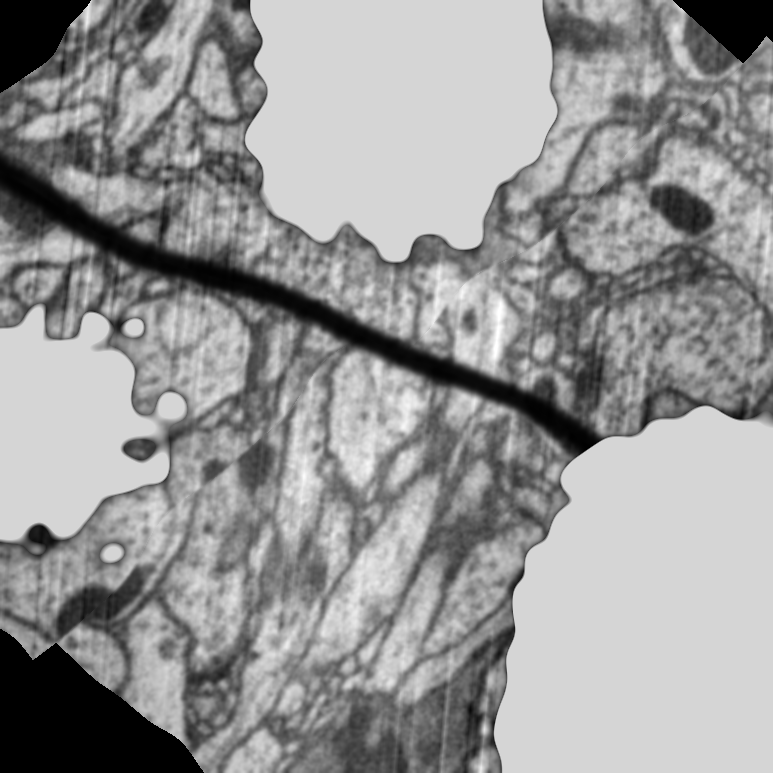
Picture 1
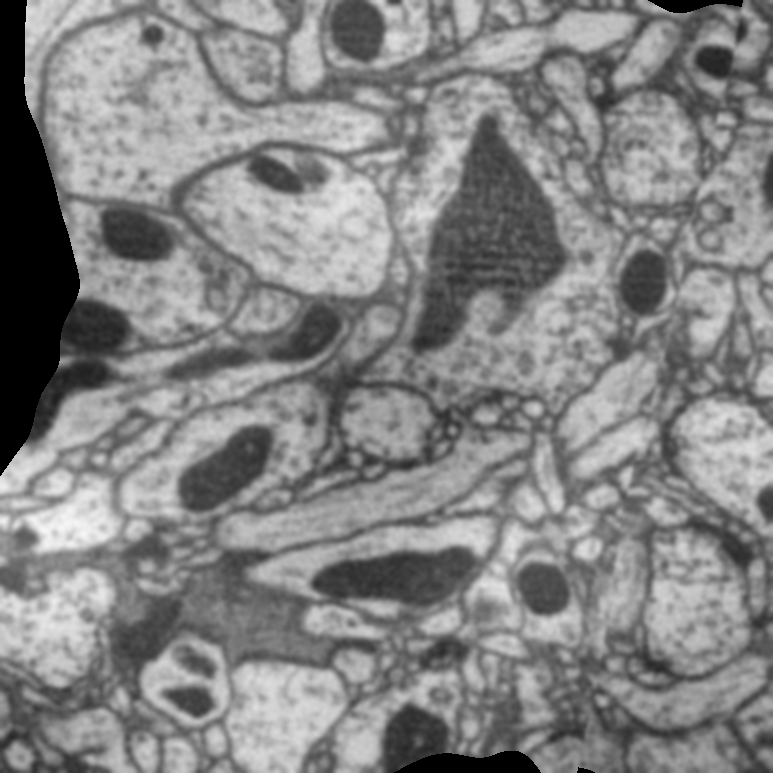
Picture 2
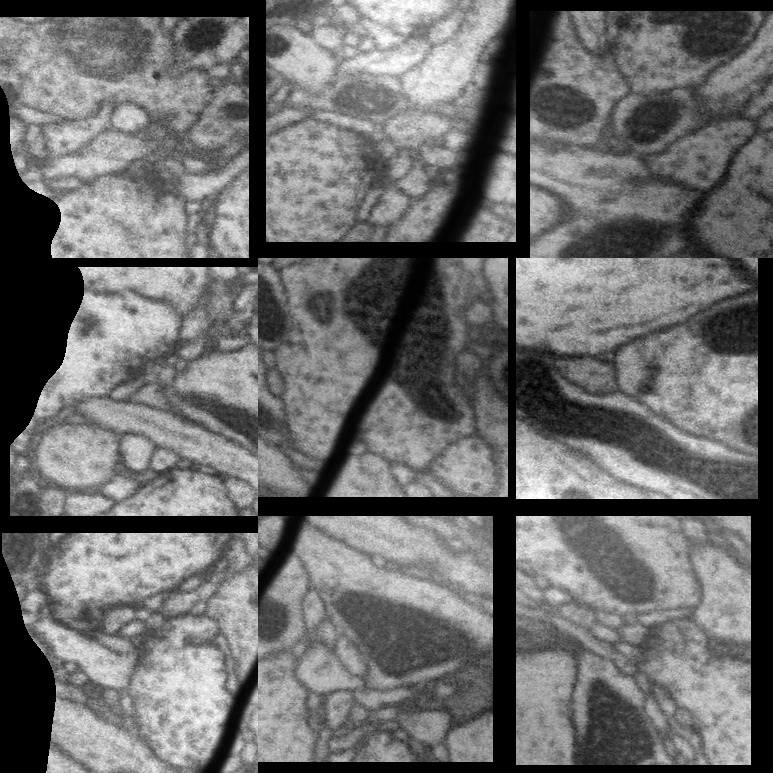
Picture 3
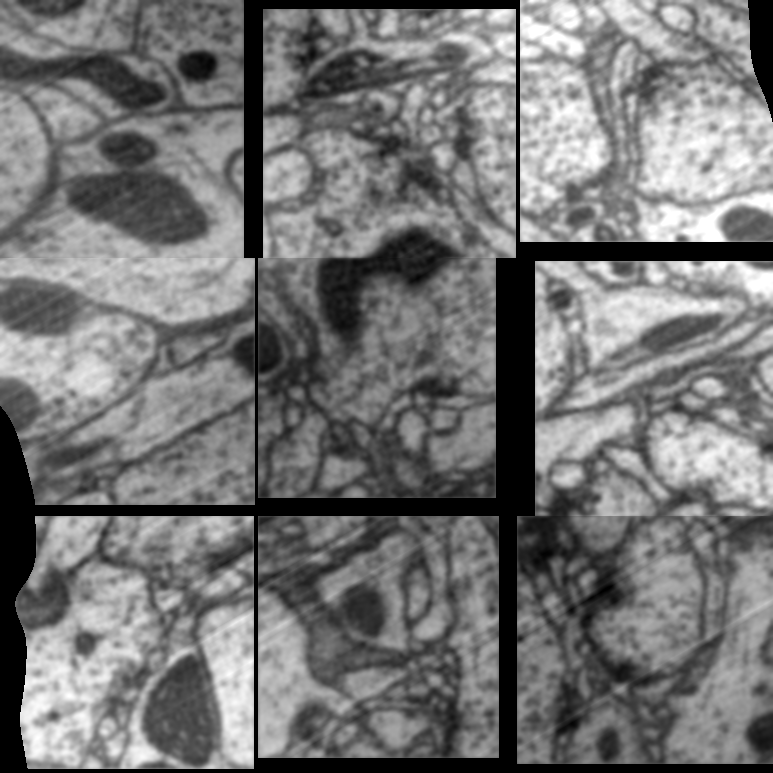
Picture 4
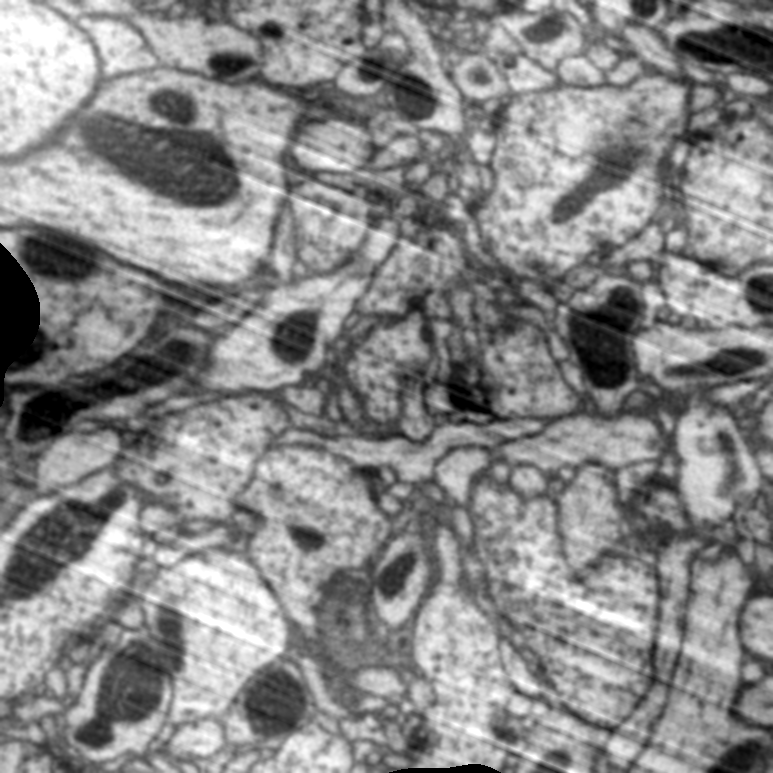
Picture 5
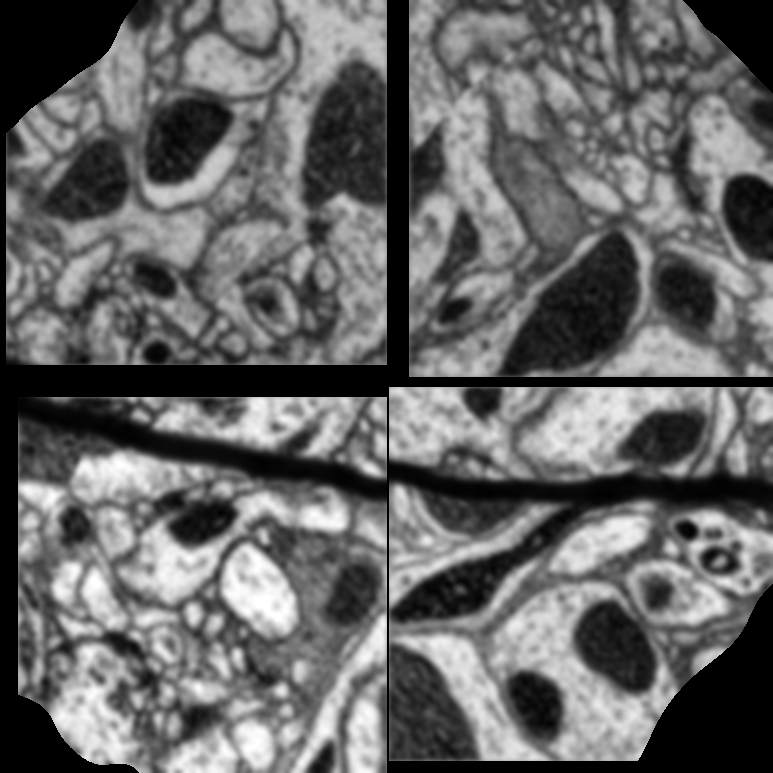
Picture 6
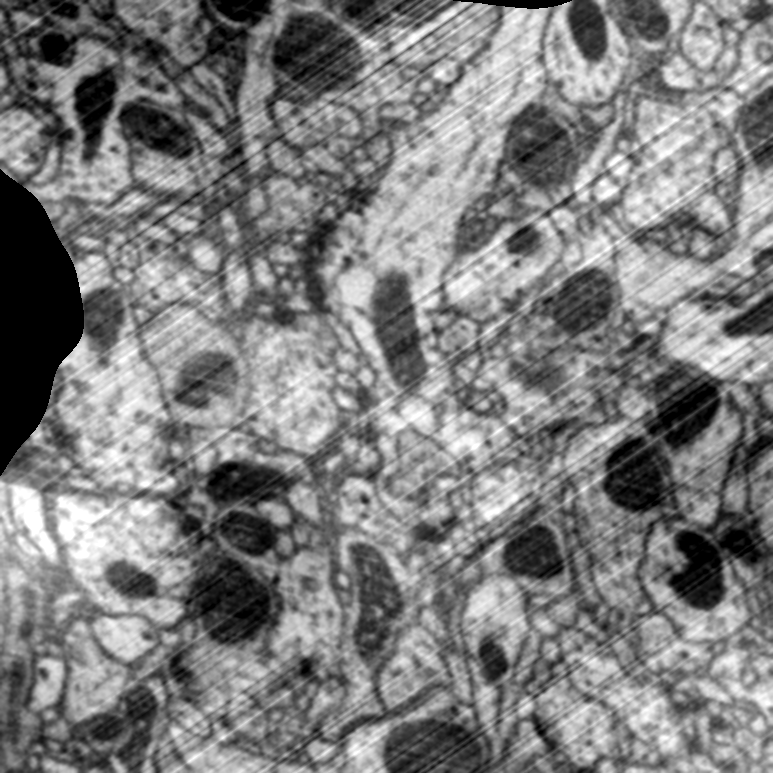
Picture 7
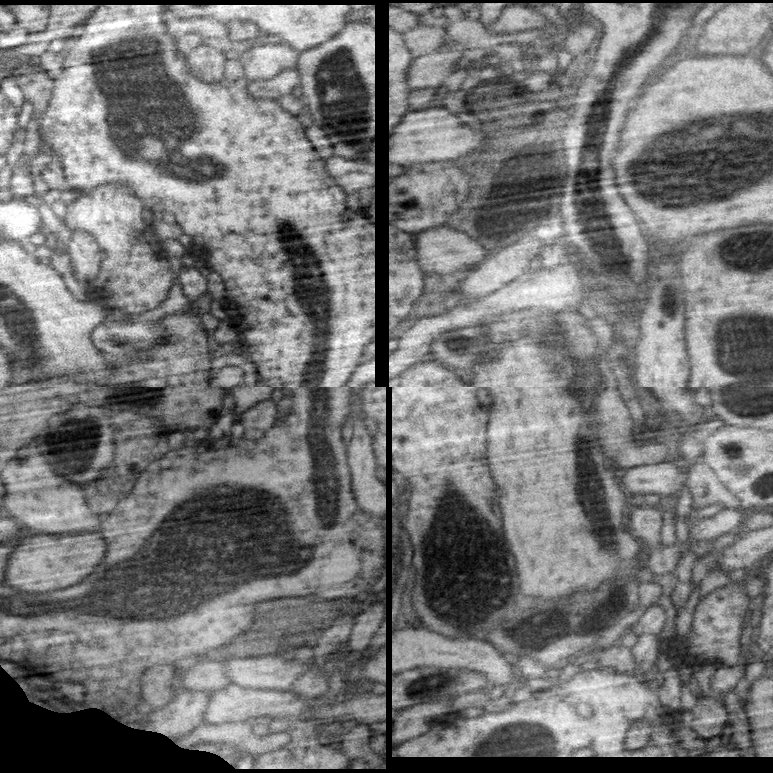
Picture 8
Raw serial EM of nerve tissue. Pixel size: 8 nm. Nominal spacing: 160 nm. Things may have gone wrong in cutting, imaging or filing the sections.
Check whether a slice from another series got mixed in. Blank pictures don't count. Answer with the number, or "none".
7

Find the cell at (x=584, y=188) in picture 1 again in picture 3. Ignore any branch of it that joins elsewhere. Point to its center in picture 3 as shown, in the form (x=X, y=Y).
(x=77, y=456)

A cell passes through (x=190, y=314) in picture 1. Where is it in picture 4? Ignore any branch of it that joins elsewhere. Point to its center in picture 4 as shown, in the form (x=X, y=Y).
(x=146, y=229)

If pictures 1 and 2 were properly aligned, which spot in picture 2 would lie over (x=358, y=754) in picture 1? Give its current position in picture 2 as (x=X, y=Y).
(x=120, y=619)

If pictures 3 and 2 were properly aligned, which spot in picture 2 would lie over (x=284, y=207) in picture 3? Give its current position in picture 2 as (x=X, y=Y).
(x=654, y=180)

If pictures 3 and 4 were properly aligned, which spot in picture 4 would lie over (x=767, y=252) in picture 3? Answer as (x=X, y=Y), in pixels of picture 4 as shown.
(x=24, y=215)

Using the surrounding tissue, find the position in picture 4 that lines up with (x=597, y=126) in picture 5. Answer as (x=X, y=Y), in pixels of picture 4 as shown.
(x=551, y=83)

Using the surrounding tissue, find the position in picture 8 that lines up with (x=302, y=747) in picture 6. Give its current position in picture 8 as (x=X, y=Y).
(x=587, y=64)

